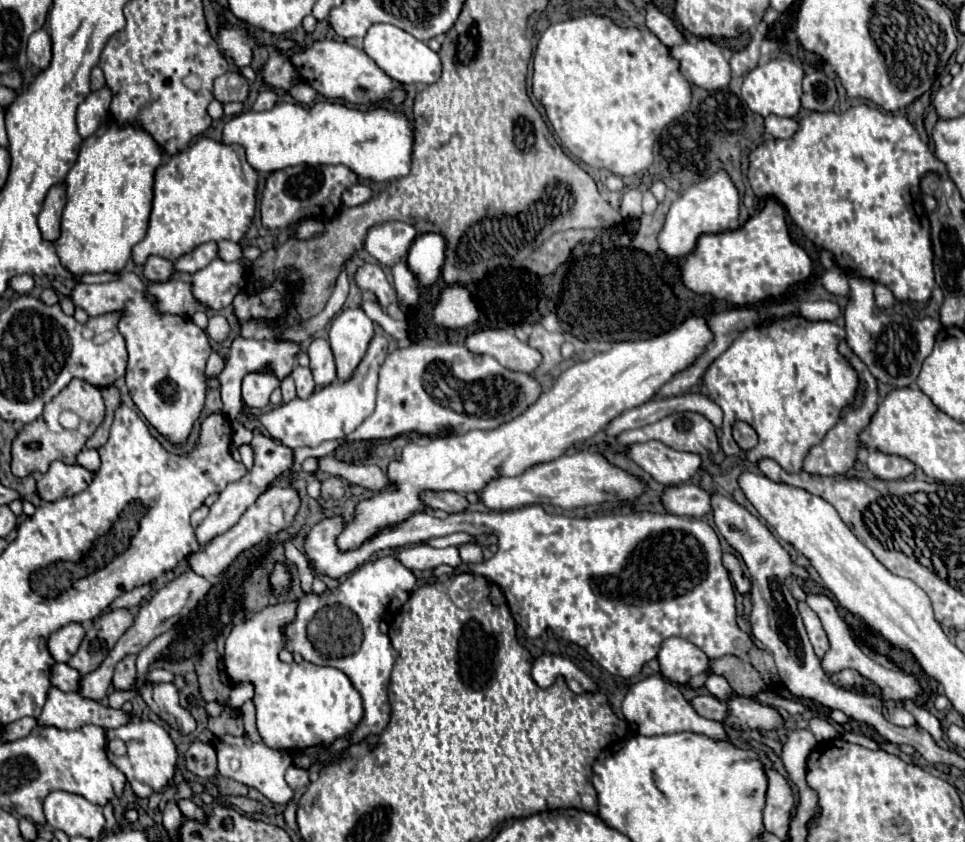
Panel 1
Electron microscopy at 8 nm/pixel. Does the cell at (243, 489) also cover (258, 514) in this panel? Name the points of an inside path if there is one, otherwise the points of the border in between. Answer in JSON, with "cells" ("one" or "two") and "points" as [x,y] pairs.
{"cells":"two","points":[[211,542],[216,536],[228,532],[234,524],[237,524],[242,514],[249,507],[252,507],[252,504],[255,504],[258,496],[278,481]]}

